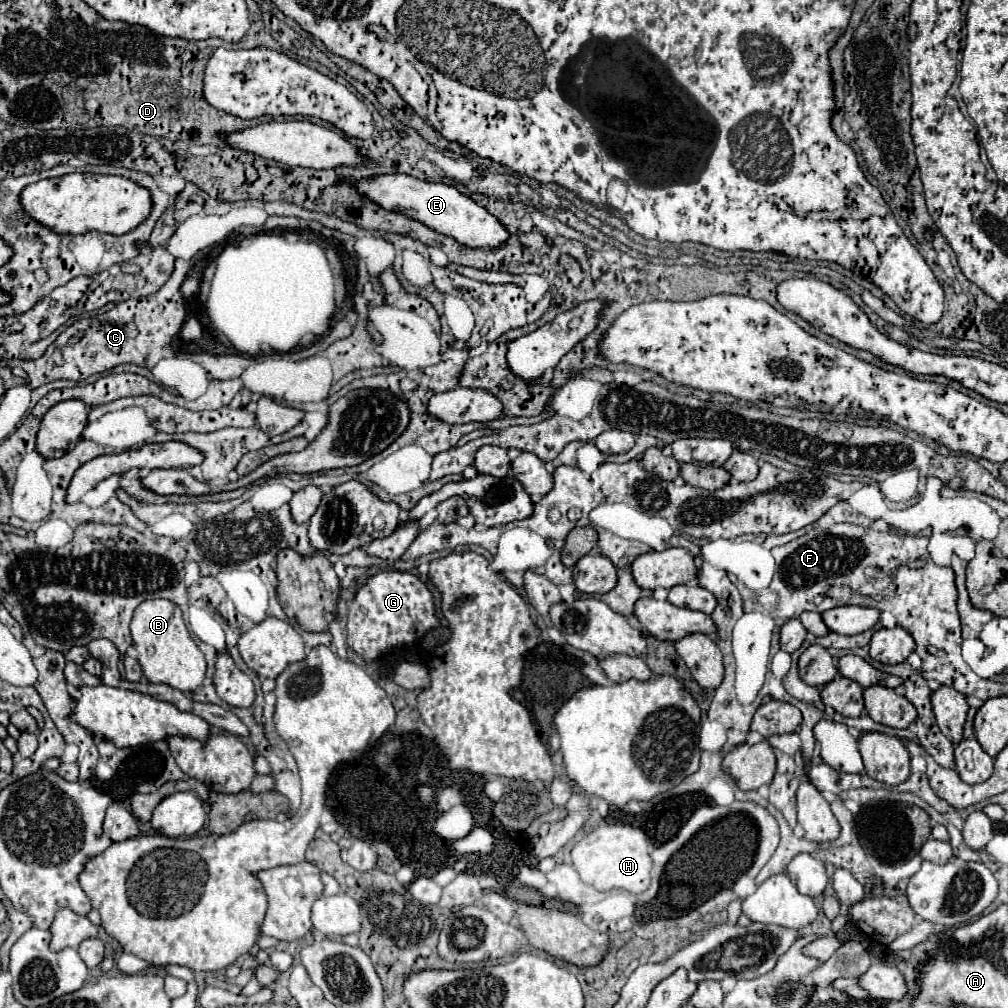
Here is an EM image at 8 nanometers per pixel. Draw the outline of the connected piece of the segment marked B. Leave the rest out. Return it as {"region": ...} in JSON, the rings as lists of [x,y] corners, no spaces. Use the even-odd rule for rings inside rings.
{"region":[[[169,600],[143,602],[133,614],[131,636],[133,636],[133,646],[139,652],[143,674],[149,682],[167,684],[183,692],[195,692],[195,688],[203,684],[207,670],[205,656],[193,642],[183,622],[183,614],[175,604],[171,604]]]}

